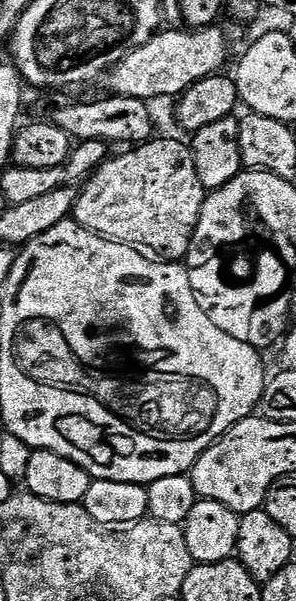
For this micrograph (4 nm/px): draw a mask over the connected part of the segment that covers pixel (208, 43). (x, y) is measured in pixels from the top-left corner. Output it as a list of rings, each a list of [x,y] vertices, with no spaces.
[[[219,26],[182,31],[166,32],[166,30],[160,30],[149,42],[145,42],[145,46],[130,52],[121,63],[115,65],[111,70],[109,74],[110,91],[117,96],[128,96],[129,98],[154,102],[154,100],[161,99],[162,96],[178,98],[183,95],[186,88],[201,82],[201,78],[222,73],[224,71],[223,63],[227,60],[227,36],[219,29]]]

